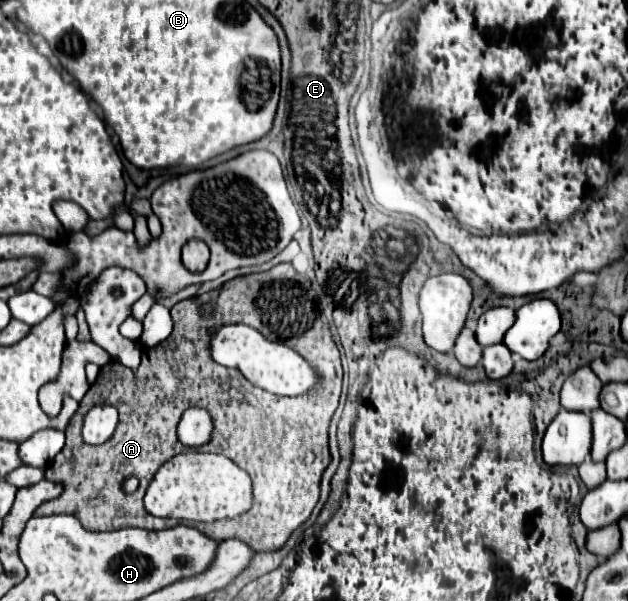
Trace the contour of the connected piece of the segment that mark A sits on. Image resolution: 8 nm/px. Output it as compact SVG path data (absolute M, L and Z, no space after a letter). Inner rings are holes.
M280 263L272 267L270 271L264 273L252 273L244 277L236 277L228 283L224 283L220 289L212 293L198 295L196 299L184 299L176 303L172 309L172 321L174 329L170 337L156 347L146 347L142 349L142 363L138 369L128 369L120 365L118 361L106 363L100 373L96 383L90 387L84 377L82 381L70 381L70 391L88 391L84 393L84 399L80 401L80 407L76 415L70 419L66 427L66 445L64 449L56 455L52 465L46 469L46 479L62 483L62 495L40 505L34 515L56 515L56 513L68 513L76 515L82 525L90 531L114 531L114 529L124 529L124 527L140 527L140 529L168 529L174 525L180 525L180 521L170 521L170 519L158 519L146 513L142 505L144 491L148 483L152 481L154 473L162 467L162 463L170 461L174 455L182 451L204 451L204 453L220 453L230 457L238 467L248 471L254 483L254 507L250 513L244 513L240 519L234 521L224 521L224 523L198 523L198 531L206 533L210 539L222 543L226 539L240 539L250 545L254 553L272 553L284 547L284 543L290 539L292 531L298 529L306 519L312 515L318 499L320 499L320 479L324 469L328 467L332 455L328 447L328 427L332 421L332 415L338 407L338 397L340 397L340 385L342 385L342 365L340 365L340 353L332 341L332 335L328 331L328 323L322 321L322 315L318 311L318 299L314 295L314 289L308 281L304 281L290 263ZM206 303L216 303L216 309L208 315L202 313L202 305ZM226 323L246 323L254 329L258 329L264 337L272 337L278 341L284 341L290 345L294 351L298 351L304 359L310 359L312 365L318 365L320 375L322 375L322 385L320 393L308 393L302 397L278 397L270 395L268 391L262 391L260 387L250 385L246 377L238 369L228 369L222 367L214 361L210 361L208 355L208 341L210 337ZM94 405L116 405L120 413L118 427L114 435L104 443L104 445L88 445L82 441L82 419L84 415L94 407ZM188 407L202 407L210 413L214 431L212 439L206 445L200 447L186 447L180 443L176 435L178 421L182 413ZM128 477L138 477L140 485L134 493L124 491L124 481Z

